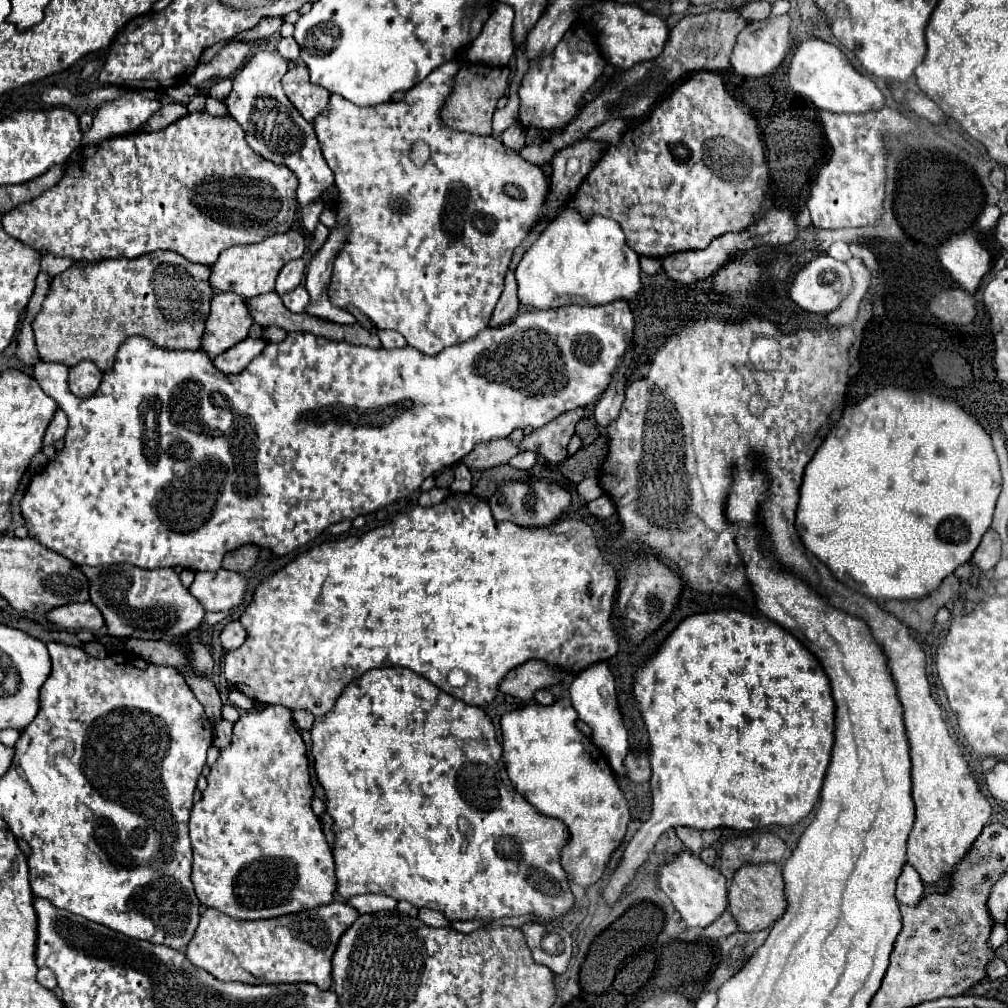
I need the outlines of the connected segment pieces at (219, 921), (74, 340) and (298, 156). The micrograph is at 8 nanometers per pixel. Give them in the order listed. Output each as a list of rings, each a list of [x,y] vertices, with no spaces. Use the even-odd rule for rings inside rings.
[[[333,901],[333,905],[321,905],[311,911],[301,911],[295,915],[285,915],[285,917],[265,919],[265,921],[237,921],[237,919],[229,919],[229,915],[223,915],[221,911],[205,909],[201,913],[197,933],[193,935],[193,941],[187,945],[185,955],[189,957],[193,965],[209,971],[213,977],[221,981],[241,981],[241,983],[255,983],[255,985],[315,983],[321,989],[329,989],[331,987],[331,955],[343,931],[349,929],[357,917],[359,917],[357,909],[353,909],[345,901]]]
[[[173,251],[147,253],[135,259],[101,259],[95,263],[77,263],[55,275],[41,311],[33,319],[37,353],[43,361],[63,363],[67,367],[91,359],[101,371],[109,371],[115,363],[115,353],[129,335],[141,335],[161,349],[197,351],[201,349],[203,325],[209,315],[213,289],[209,289],[209,265],[197,265]]]
[[[277,51],[255,53],[233,77],[233,91],[229,93],[225,103],[229,107],[231,117],[237,119],[237,123],[245,129],[245,137],[251,149],[279,165],[289,167],[297,175],[299,205],[307,207],[309,203],[317,201],[323,195],[323,191],[333,187],[335,181],[333,171],[329,169],[321,153],[313,125],[299,115],[299,111],[291,105],[291,101],[283,93],[281,77],[287,73],[287,69],[289,61],[277,55]]]

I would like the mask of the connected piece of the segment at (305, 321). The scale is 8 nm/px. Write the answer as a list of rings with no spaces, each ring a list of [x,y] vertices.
[[[271,291],[271,293],[263,293],[263,295],[257,295],[253,299],[247,299],[247,305],[249,305],[249,311],[251,311],[251,317],[255,323],[259,323],[261,327],[281,327],[285,329],[287,333],[293,333],[293,331],[305,331],[305,333],[313,333],[313,335],[319,335],[319,337],[325,337],[325,339],[335,339],[335,341],[349,341],[349,343],[357,343],[357,345],[367,345],[367,347],[379,347],[379,337],[375,333],[367,333],[365,329],[357,327],[357,325],[337,325],[337,323],[331,323],[331,321],[325,321],[325,319],[317,319],[313,315],[297,315],[297,313],[289,313],[289,309],[285,309],[281,297]]]

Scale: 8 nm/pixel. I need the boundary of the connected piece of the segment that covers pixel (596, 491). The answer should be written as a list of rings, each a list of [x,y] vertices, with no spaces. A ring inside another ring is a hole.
[[[587,477],[577,485],[577,495],[579,497],[601,497],[603,489],[599,487],[599,481],[595,477]]]

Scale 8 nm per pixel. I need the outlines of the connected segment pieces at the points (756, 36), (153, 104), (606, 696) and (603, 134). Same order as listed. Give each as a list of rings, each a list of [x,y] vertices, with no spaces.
[[[789,13],[779,17],[767,17],[763,21],[751,21],[737,37],[737,45],[731,55],[731,67],[741,77],[765,77],[773,73],[785,59],[791,47],[791,17]]]
[[[127,93],[111,103],[101,105],[95,113],[95,121],[91,131],[83,135],[83,143],[99,143],[109,137],[119,137],[125,133],[133,133],[135,129],[143,127],[151,115],[161,109],[161,101],[145,99],[137,93]]]
[[[601,661],[601,663],[593,663],[591,667],[583,669],[581,673],[575,675],[575,679],[569,687],[569,693],[571,693],[571,701],[573,701],[573,707],[579,715],[579,719],[585,721],[593,731],[591,733],[593,743],[607,755],[607,761],[613,767],[613,771],[619,777],[625,777],[623,759],[629,751],[629,743],[627,743],[629,735],[627,735],[627,729],[623,723],[623,715],[619,711],[619,701],[617,701],[617,693],[615,693],[615,677],[613,677],[611,665]]]
[[[607,119],[603,125],[599,125],[599,127],[595,129],[593,135],[589,135],[589,139],[605,139],[607,143],[617,145],[623,127],[625,127],[623,119]]]

